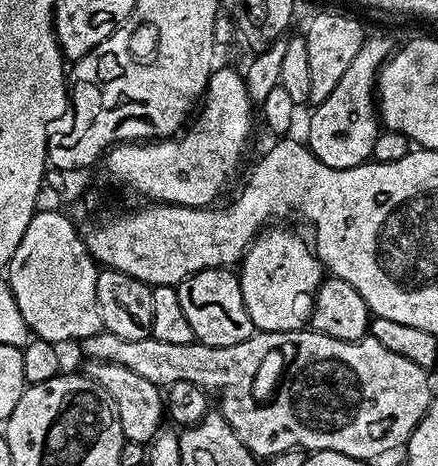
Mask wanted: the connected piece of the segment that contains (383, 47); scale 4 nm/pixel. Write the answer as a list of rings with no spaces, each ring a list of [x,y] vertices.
[[[367,36],[366,41],[356,51],[348,71],[340,78],[340,83],[324,99],[324,103],[313,106],[310,126],[306,129],[305,144],[320,163],[333,169],[347,169],[365,165],[374,152],[374,141],[380,132],[380,114],[376,104],[376,86],[380,74],[392,56],[390,41],[386,37]]]

